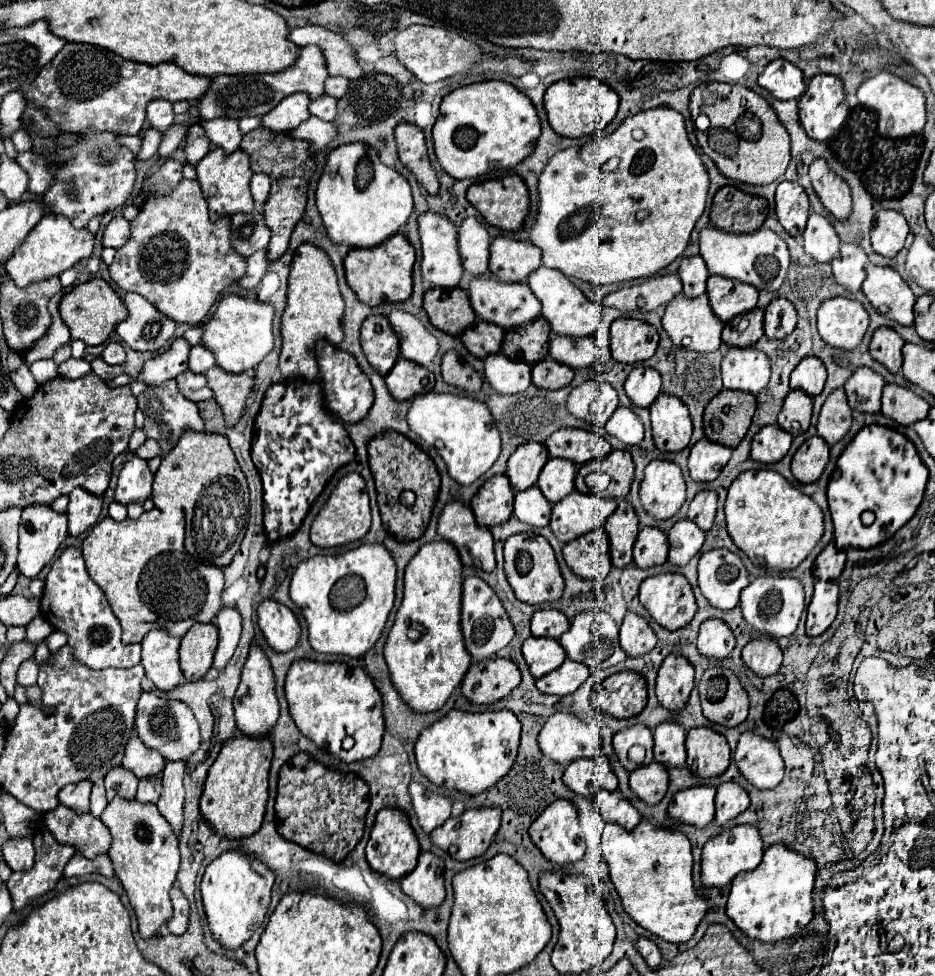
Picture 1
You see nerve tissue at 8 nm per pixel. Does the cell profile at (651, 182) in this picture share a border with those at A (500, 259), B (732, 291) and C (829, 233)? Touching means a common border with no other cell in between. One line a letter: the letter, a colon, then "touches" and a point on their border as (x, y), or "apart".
A: touches (539, 250)
B: apart
C: apart

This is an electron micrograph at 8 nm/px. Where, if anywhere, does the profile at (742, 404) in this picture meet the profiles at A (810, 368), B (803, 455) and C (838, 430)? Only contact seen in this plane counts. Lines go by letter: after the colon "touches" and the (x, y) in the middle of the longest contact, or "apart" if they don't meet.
A: apart
B: apart
C: apart

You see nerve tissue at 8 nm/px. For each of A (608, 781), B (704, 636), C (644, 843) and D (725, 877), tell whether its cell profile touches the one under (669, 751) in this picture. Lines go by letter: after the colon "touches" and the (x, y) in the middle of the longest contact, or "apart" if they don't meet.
A: apart
B: apart
C: apart
D: apart

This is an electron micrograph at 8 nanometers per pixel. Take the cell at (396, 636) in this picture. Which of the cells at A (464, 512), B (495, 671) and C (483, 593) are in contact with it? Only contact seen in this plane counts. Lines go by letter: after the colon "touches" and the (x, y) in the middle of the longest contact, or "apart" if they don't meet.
A: touches (455, 549)
B: touches (465, 673)
C: touches (459, 622)

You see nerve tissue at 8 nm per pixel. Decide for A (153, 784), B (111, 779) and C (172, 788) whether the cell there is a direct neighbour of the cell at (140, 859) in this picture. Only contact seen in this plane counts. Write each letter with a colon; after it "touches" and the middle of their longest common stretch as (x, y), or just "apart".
A: touches (144, 802)
B: touches (122, 797)
C: touches (166, 820)

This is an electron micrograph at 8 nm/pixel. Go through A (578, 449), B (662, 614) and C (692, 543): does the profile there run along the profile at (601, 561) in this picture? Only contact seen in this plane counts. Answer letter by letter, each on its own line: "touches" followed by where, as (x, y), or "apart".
A: apart
B: apart
C: apart

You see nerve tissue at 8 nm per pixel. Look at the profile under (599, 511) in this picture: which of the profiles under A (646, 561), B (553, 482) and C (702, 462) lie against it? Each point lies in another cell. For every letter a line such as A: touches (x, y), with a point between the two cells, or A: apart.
A: apart
B: touches (563, 497)
C: apart

